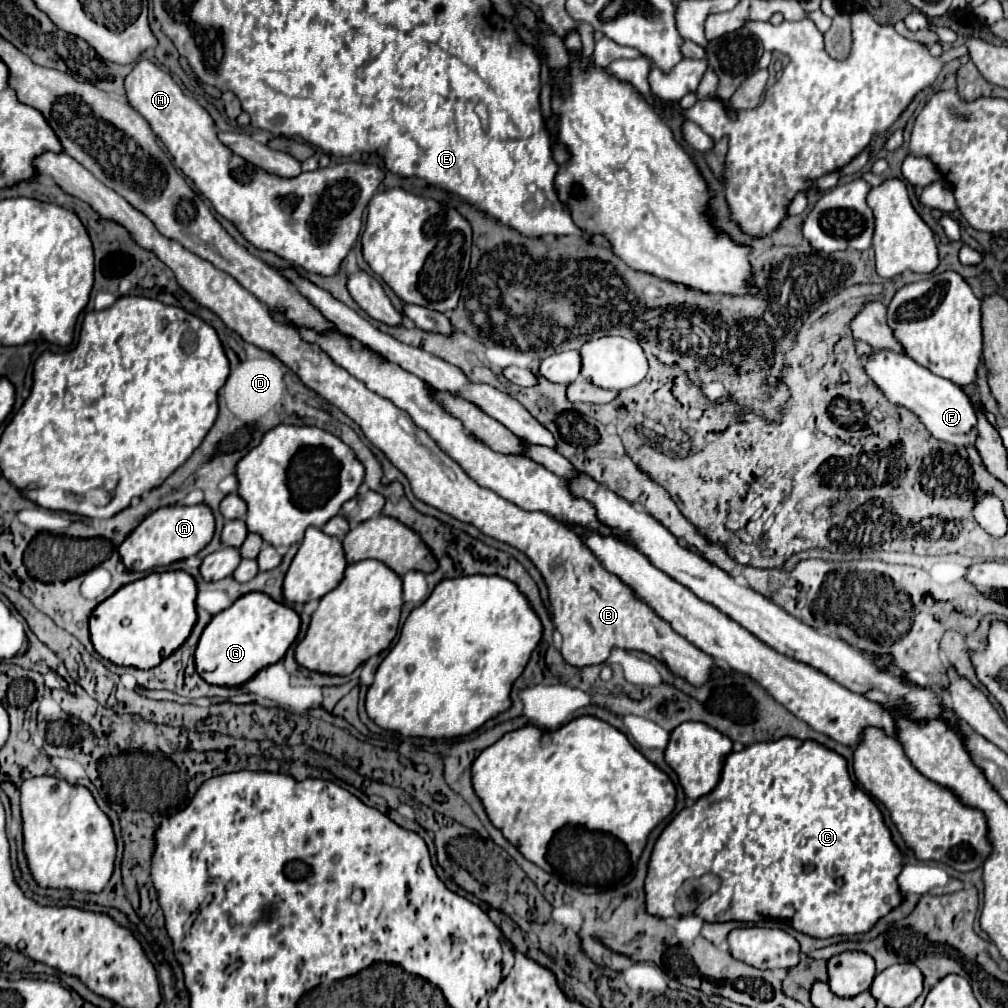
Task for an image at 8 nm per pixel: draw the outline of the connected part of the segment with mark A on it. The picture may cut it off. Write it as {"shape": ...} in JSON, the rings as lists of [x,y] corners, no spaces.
{"shape":[[[200,503],[192,507],[162,507],[148,515],[118,547],[120,561],[124,563],[126,571],[148,571],[152,567],[170,565],[182,561],[190,555],[196,555],[204,549],[214,535],[214,515],[212,511]]]}

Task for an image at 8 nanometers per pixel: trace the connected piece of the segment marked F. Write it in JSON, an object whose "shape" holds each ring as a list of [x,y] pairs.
{"shape":[[[878,351],[872,359],[868,359],[866,373],[884,391],[890,403],[904,405],[914,411],[934,437],[964,449],[976,445],[976,407],[968,393],[956,383],[934,375],[926,367],[920,367],[914,359],[908,359],[908,355],[898,355],[892,351]]]}

